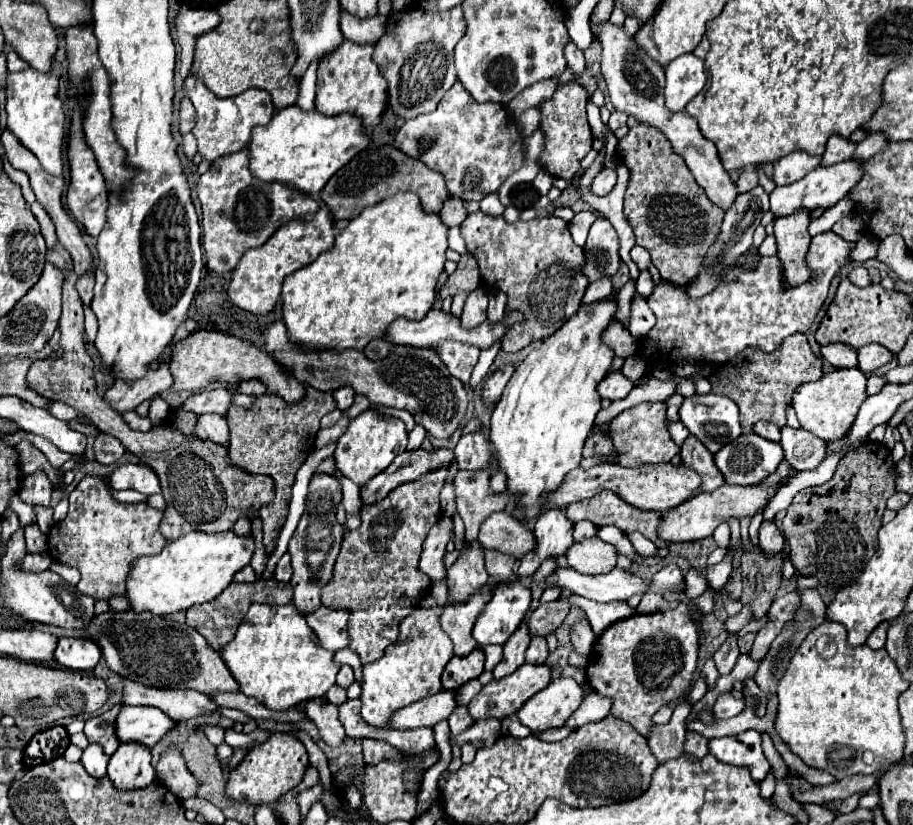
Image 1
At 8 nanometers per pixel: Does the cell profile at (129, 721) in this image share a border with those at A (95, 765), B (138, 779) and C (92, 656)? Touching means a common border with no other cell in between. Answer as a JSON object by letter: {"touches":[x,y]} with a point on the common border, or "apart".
{"A":"apart","B":{"touches":[135,743]},"C":"apart"}

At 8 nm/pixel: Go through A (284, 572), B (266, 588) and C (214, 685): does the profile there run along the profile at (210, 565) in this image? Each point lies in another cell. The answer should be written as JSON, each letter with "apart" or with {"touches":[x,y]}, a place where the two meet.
{"A":"apart","B":{"touches":[211,600]},"C":{"touches":[148,612]}}

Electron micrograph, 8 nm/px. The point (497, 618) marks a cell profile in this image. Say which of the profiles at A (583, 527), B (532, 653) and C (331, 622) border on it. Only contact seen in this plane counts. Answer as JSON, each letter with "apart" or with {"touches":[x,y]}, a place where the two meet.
{"A":"apart","B":"apart","C":"apart"}

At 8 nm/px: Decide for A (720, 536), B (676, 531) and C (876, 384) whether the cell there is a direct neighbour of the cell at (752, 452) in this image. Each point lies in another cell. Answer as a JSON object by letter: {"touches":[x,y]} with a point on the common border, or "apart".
{"A":"apart","B":{"touches":[745,485]},"C":"apart"}

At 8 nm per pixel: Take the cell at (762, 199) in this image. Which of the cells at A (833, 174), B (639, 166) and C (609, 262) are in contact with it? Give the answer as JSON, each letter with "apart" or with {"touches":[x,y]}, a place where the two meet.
{"A":{"touches":[769,201]},"B":{"touches":[708,248]},"C":"apart"}

